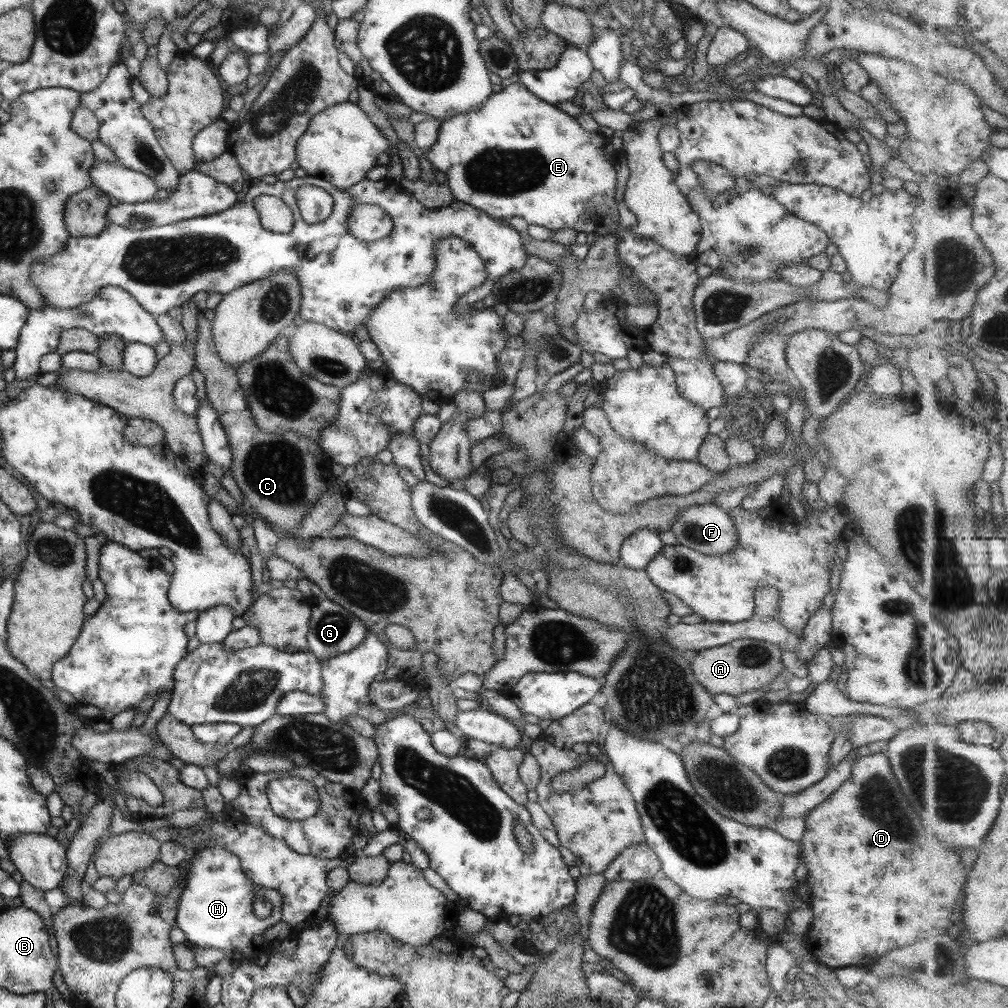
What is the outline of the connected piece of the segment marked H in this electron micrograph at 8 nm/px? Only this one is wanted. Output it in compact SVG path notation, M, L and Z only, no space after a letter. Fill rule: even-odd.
M210 846L188 859L186 879L175 908L175 924L193 946L226 950L235 964L252 962L270 952L272 943L263 940L261 934L280 921L281 905L277 891L254 885L243 874L239 859L234 854L220 846ZM255 898L271 904L266 918L259 919L253 915L251 906Z

